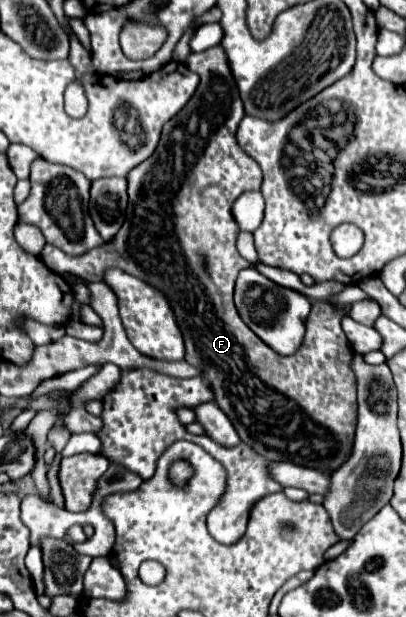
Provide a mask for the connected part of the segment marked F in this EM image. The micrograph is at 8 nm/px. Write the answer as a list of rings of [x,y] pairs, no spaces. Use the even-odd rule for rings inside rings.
[[[215,46],[201,54],[189,54],[185,66],[199,74],[201,82],[187,106],[183,106],[175,118],[165,122],[155,154],[129,172],[129,206],[121,230],[103,246],[80,256],[70,256],[47,244],[41,258],[49,270],[57,274],[68,272],[85,282],[103,280],[103,270],[115,266],[163,290],[175,308],[177,324],[185,338],[185,360],[201,368],[205,380],[215,388],[215,402],[229,416],[239,438],[271,462],[295,462],[305,468],[335,470],[351,454],[357,420],[355,374],[351,370],[353,348],[341,330],[341,318],[345,314],[343,310],[335,310],[329,302],[315,302],[305,324],[305,338],[291,356],[281,356],[271,350],[241,320],[233,304],[233,288],[239,270],[249,264],[235,248],[239,226],[231,208],[243,192],[259,190],[261,168],[241,150],[235,138],[245,110],[223,48]]]

